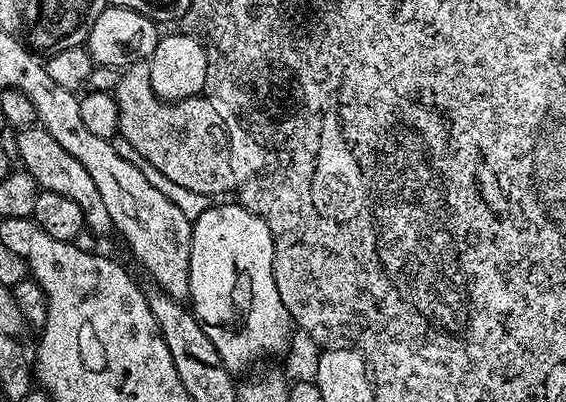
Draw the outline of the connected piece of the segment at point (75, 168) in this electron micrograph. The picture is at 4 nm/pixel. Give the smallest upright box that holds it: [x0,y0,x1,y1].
[16,126,114,236]

